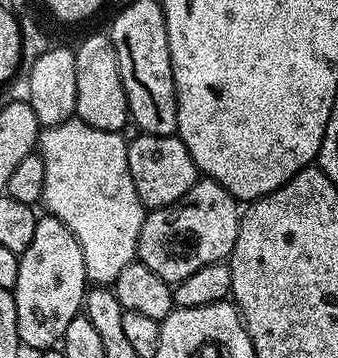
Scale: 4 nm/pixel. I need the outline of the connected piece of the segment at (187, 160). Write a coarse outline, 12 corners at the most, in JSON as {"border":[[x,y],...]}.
{"border":[[135,135],[128,169],[147,210],[191,195],[200,173],[178,135]]}

